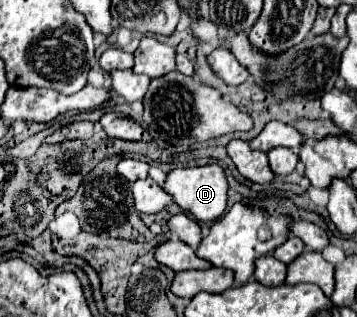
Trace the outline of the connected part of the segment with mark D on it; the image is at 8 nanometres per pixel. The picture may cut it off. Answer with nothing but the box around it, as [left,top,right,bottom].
[162,164,228,222]

